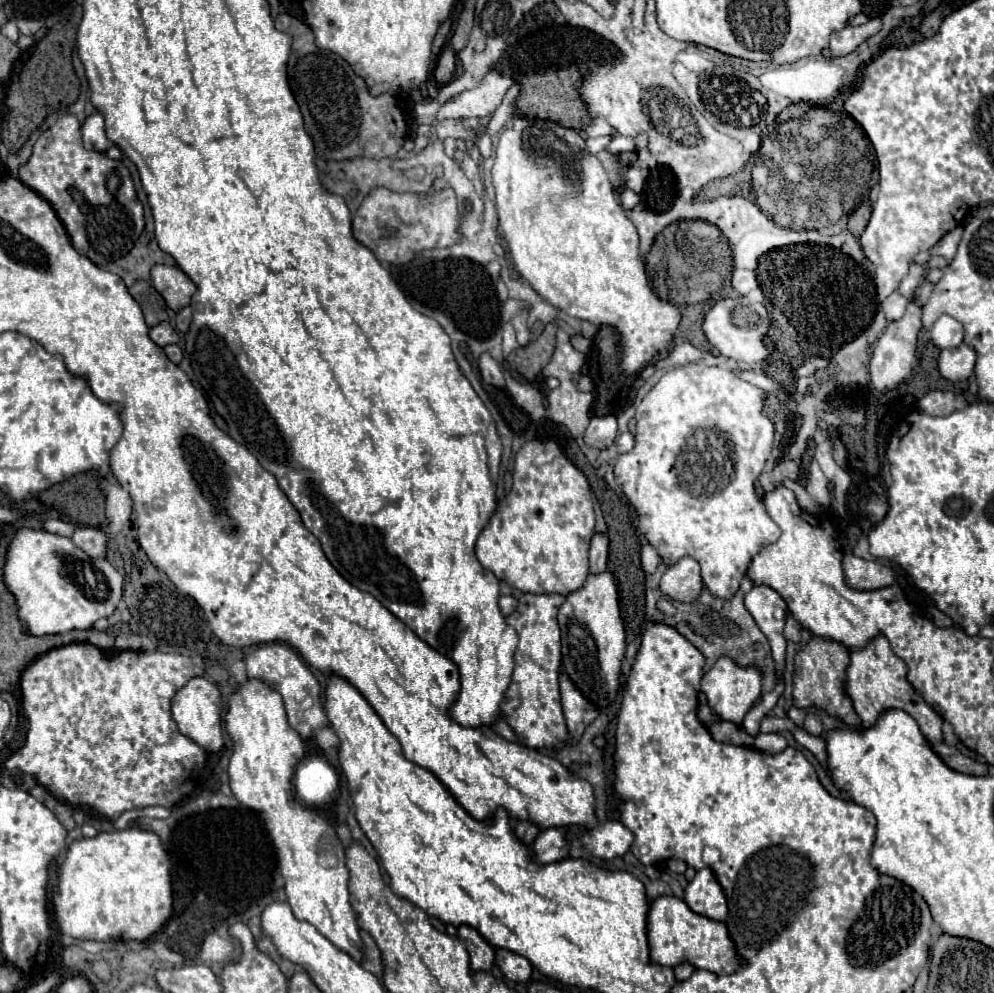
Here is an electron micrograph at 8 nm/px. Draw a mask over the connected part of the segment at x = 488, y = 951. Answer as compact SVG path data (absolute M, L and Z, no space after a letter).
M459 926L459 940L467 946L469 966L473 972L491 972L495 960L495 948L481 938L481 934L471 926Z

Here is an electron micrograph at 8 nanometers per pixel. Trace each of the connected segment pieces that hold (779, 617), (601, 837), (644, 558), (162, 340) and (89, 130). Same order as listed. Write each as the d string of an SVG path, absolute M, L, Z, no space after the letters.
M753 586L745 594L745 608L765 636L783 636L787 604L769 586Z
M607 820L605 824L601 822L583 834L585 848L593 856L605 860L623 856L629 850L631 842L633 842L633 832L625 828L621 822L611 822L611 820Z
M645 544L643 550L641 550L641 568L643 572L655 572L659 566L659 554L653 546Z
M169 322L157 324L157 326L149 328L149 338L151 338L157 346L167 346L167 344L177 344L177 342L179 342L179 336L177 336L177 332L171 328Z
M99 112L87 116L83 122L83 144L85 148L93 148L97 152L105 152L113 142L105 136L105 126L103 126L103 116Z

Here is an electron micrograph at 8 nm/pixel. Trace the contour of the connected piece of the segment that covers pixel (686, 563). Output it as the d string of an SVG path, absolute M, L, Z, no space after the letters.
M681 558L675 566L669 566L661 578L661 592L671 600L693 602L701 594L699 564L693 558Z

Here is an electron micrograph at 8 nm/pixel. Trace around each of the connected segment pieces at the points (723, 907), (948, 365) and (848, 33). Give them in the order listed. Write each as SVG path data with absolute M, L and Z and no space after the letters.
M703 868L695 874L695 878L685 888L687 906L707 918L725 922L727 920L727 900L725 890L717 882L711 868Z
M967 344L941 350L939 354L939 372L943 378L951 382L967 380L973 372L973 366L975 366L975 352Z
M871 18L863 26L851 26L849 24L843 30L831 34L829 50L833 52L833 56L845 56L845 54L853 52L861 42L865 42L867 38L877 34L879 30L881 30L881 20L879 18Z

